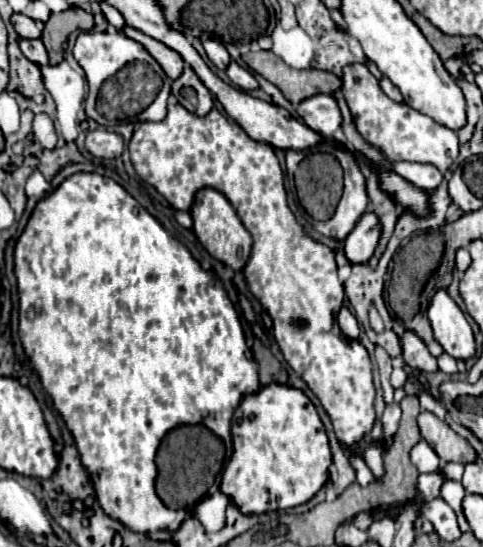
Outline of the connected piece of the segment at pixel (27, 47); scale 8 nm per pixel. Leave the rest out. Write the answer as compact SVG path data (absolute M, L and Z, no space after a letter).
M21 40L19 44L21 44L21 52L31 62L35 62L37 66L47 64L47 52L45 52L45 46L41 44L41 40Z

